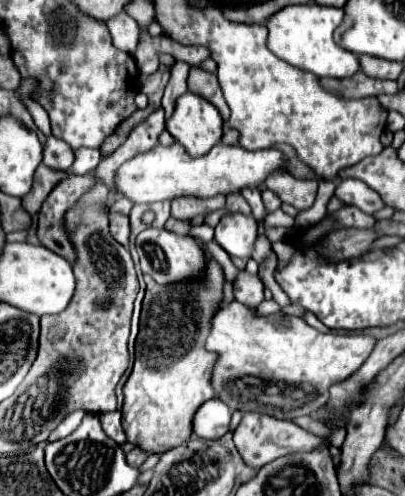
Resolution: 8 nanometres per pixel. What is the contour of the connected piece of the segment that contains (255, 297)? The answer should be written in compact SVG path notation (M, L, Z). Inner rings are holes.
M239 271L239 275L233 281L233 293L239 303L257 307L263 301L263 283L261 283L259 275Z

